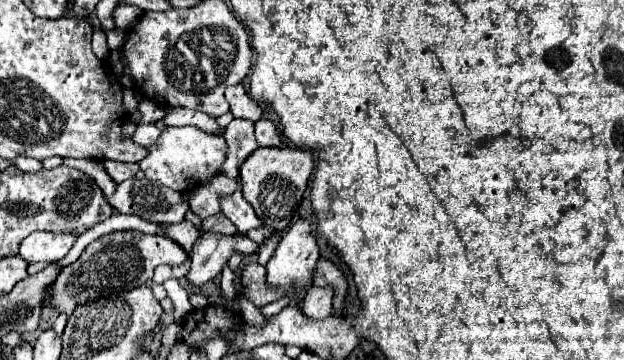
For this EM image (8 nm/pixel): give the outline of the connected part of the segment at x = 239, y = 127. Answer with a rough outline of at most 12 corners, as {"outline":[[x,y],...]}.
{"outline":[[254,122],[224,128],[228,156],[222,174],[238,178],[242,160],[258,150]]}

